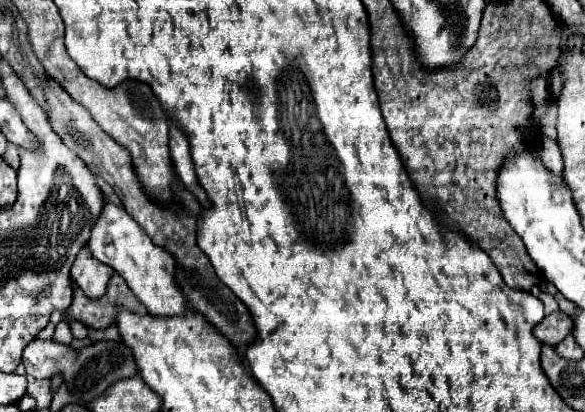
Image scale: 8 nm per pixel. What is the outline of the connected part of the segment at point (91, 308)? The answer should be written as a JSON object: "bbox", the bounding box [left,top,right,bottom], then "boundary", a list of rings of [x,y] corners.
{"bbox":[67,273,147,329],"boundary":[[[117,273],[109,279],[107,291],[99,299],[87,297],[83,289],[75,285],[75,281],[71,281],[71,287],[73,287],[73,303],[67,309],[67,315],[93,329],[107,329],[109,325],[113,325],[117,321],[119,309],[129,309],[137,315],[147,313],[147,309],[141,305],[141,301],[137,301],[137,297],[125,285],[123,277]]]}

